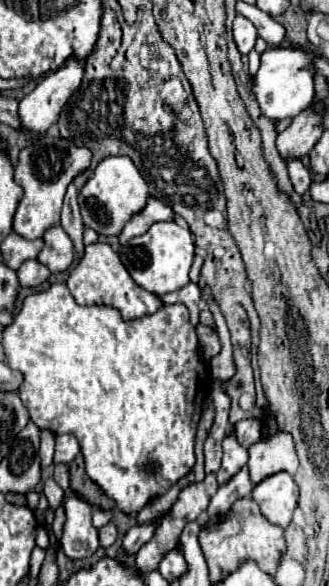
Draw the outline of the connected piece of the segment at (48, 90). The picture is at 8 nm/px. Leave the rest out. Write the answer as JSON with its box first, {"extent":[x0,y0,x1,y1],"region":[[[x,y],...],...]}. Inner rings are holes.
{"extent":[19,56,85,134],"region":[[[69,56],[61,68],[57,68],[55,72],[45,74],[45,76],[41,78],[41,82],[37,84],[37,88],[19,102],[21,126],[23,126],[25,130],[37,132],[37,134],[47,132],[49,126],[53,126],[53,124],[57,122],[57,114],[61,112],[61,108],[65,106],[65,102],[67,102],[67,100],[71,98],[71,94],[79,88],[81,78],[83,78],[83,72],[85,72],[85,60],[79,60],[79,58],[75,58],[75,56]]]}

